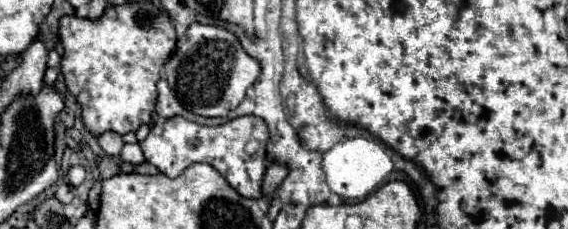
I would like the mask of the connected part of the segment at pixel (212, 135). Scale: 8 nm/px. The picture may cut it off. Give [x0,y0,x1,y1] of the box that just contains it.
[140,115,268,199]

